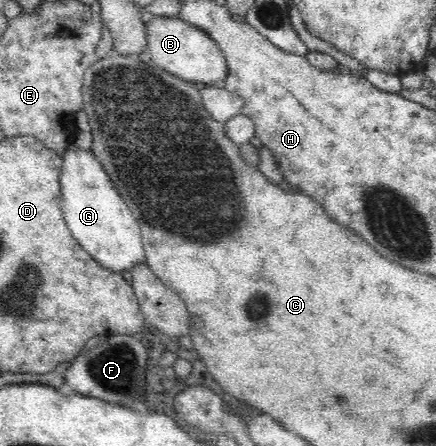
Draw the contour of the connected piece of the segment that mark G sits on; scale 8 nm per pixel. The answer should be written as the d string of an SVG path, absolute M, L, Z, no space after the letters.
M72 142L66 146L61 157L62 211L72 235L100 266L118 274L132 272L134 266L145 262L141 226L133 212L91 151L79 148Z

